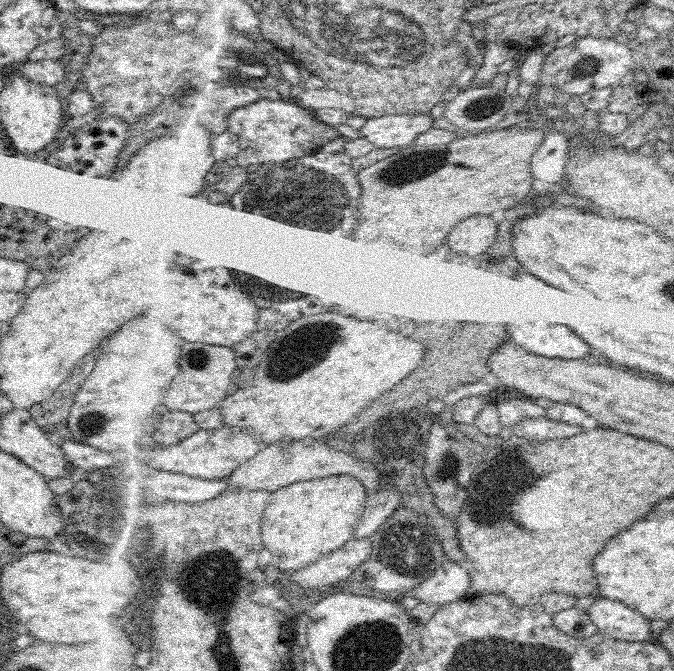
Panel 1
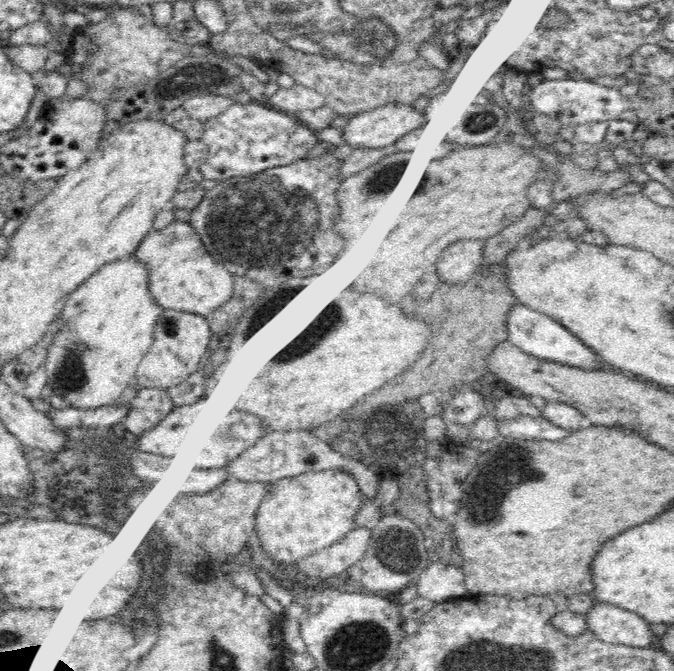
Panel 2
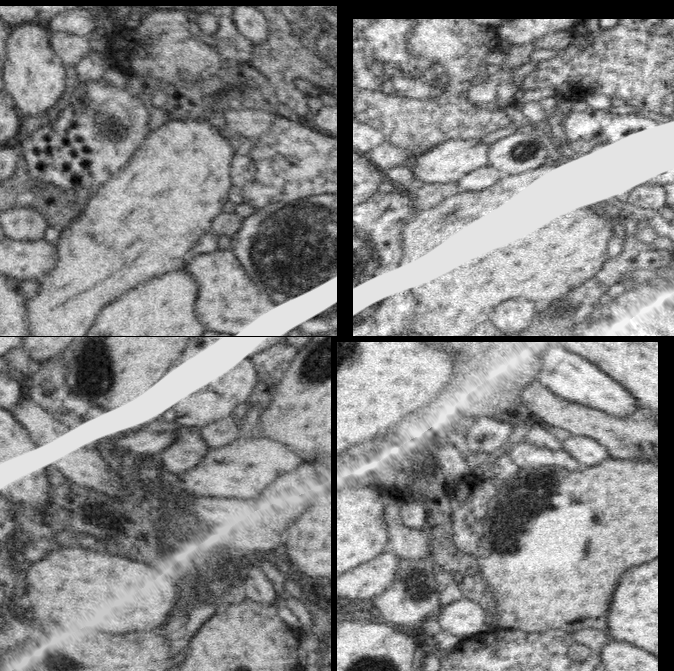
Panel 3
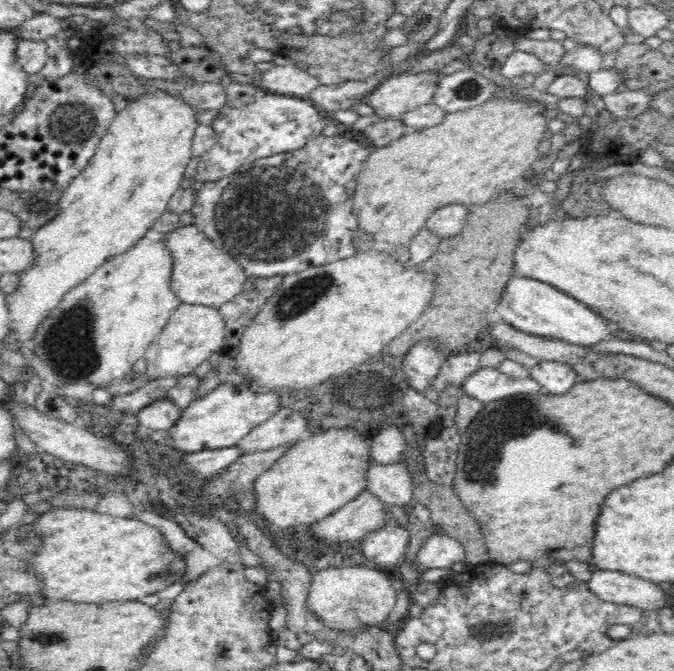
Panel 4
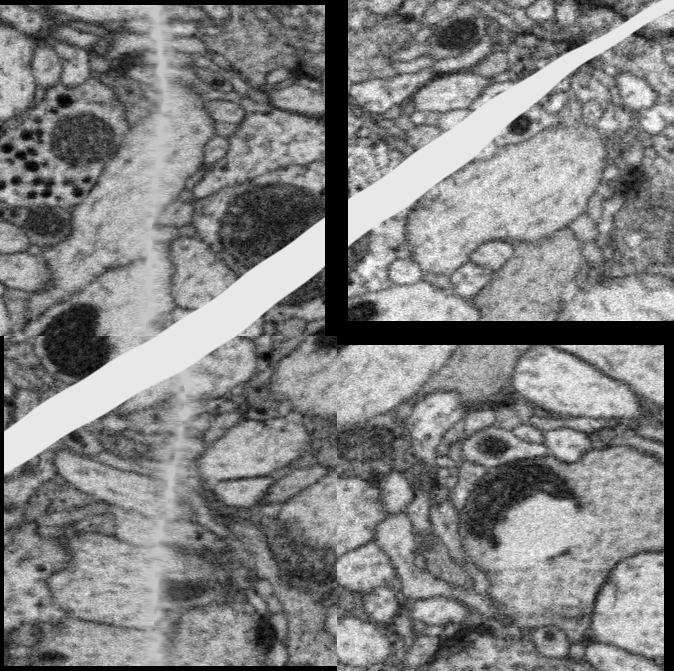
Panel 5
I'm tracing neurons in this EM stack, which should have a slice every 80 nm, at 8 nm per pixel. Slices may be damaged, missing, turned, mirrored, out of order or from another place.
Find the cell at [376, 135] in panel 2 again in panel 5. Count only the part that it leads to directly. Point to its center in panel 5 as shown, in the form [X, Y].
[455, 91]

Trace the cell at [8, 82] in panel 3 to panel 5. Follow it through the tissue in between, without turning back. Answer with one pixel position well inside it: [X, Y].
[6, 79]

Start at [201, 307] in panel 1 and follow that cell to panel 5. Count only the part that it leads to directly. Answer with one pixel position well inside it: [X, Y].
[203, 284]

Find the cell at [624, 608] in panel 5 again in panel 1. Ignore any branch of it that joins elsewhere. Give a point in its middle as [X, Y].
[660, 567]

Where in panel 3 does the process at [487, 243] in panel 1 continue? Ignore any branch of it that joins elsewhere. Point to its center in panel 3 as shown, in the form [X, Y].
[512, 317]

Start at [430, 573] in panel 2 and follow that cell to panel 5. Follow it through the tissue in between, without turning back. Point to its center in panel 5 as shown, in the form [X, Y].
[438, 611]

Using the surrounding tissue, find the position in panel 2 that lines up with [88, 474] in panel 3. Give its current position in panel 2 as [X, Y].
[60, 449]

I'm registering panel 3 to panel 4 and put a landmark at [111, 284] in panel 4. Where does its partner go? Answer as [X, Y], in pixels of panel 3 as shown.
[143, 304]

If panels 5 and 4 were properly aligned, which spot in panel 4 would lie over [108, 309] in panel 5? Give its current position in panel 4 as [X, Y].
[114, 293]

